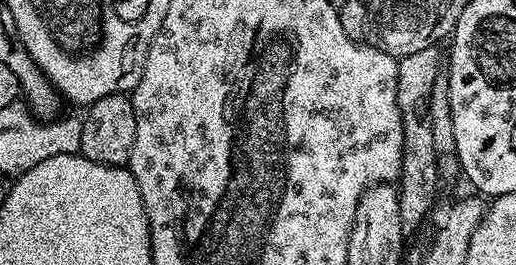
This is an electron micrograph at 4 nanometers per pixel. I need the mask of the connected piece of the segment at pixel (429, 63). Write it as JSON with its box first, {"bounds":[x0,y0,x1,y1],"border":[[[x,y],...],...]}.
{"bounds":[396,46,444,232],"border":[[[433,46],[398,59],[396,77],[396,101],[400,105],[404,125],[404,149],[402,150],[402,172],[398,174],[396,186],[400,201],[400,221],[403,232],[414,231],[430,215],[434,194],[440,180],[437,171],[437,153],[433,144],[432,116],[429,113],[429,97],[436,75],[444,70],[444,55]]]}

